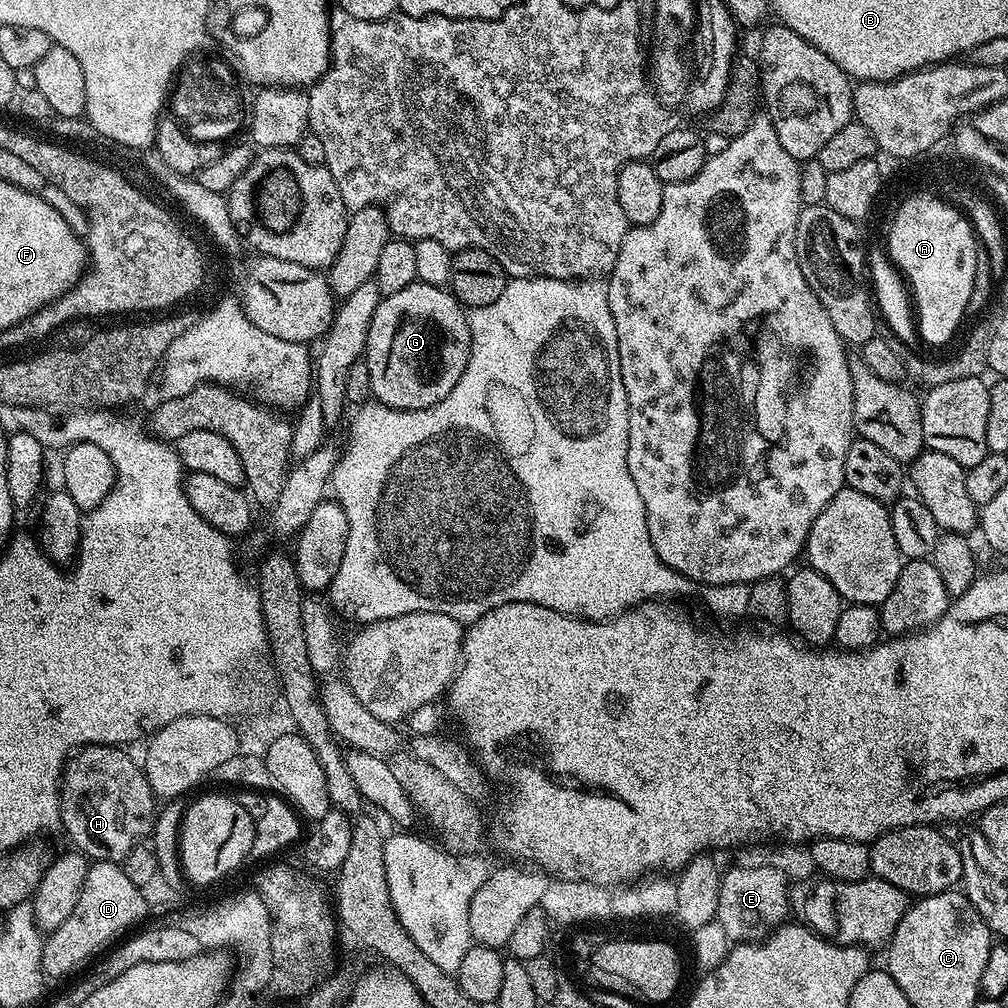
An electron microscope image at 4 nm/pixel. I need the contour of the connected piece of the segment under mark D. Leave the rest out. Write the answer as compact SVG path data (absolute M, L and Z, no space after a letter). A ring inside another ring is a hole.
M111 860L95 861L86 874L86 886L82 886L78 906L74 906L70 918L66 918L66 922L62 922L58 930L47 933L42 950L42 970L45 977L49 981L64 980L67 976L75 977L83 973L93 961L103 957L125 933L135 929L137 927L135 924L144 915L149 915L149 912L150 909L143 901L140 888L134 886L130 878L126 878L124 869L119 863Z

